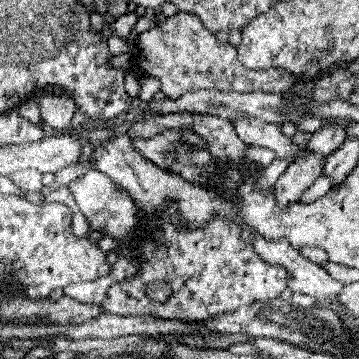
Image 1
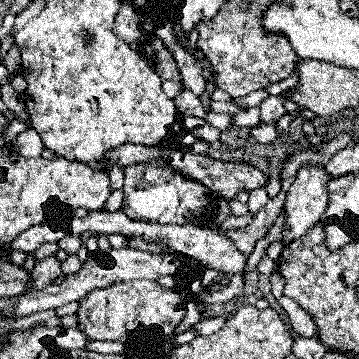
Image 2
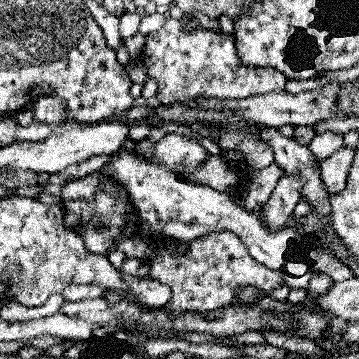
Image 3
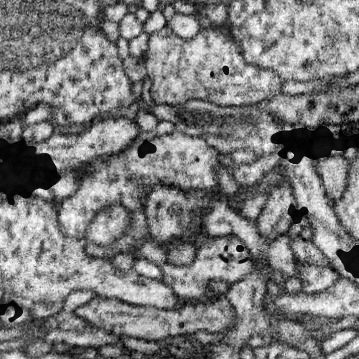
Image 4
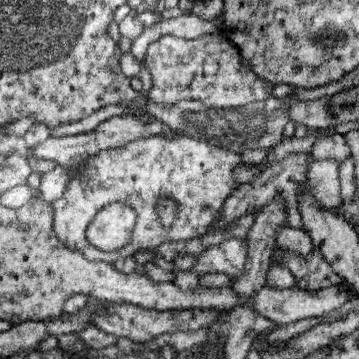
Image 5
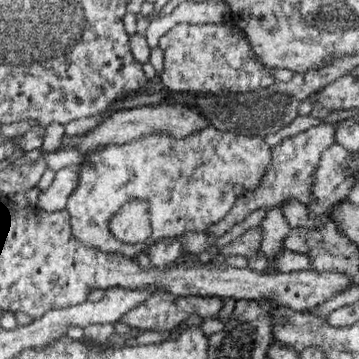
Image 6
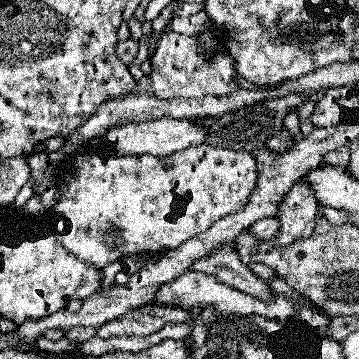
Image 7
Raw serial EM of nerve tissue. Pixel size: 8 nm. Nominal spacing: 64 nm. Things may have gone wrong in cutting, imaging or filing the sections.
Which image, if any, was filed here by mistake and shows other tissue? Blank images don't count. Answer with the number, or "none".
2

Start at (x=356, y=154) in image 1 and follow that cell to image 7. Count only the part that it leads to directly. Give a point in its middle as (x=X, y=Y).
(x=298, y=214)

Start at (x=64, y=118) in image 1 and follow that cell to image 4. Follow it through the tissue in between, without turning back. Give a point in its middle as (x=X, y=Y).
(x=39, y=114)

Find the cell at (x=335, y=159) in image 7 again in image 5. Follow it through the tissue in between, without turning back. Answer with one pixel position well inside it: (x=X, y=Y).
(x=334, y=147)

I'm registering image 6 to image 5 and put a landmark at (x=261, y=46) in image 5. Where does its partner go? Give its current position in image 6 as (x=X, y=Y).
(x=272, y=30)

